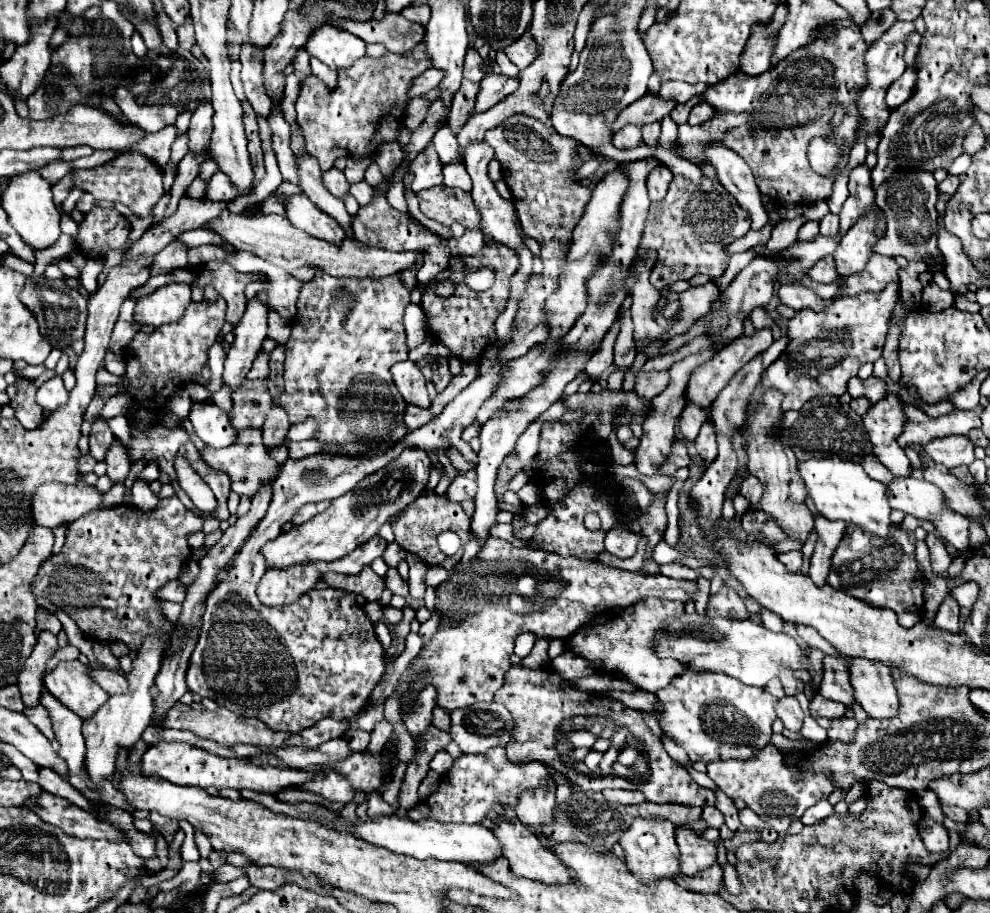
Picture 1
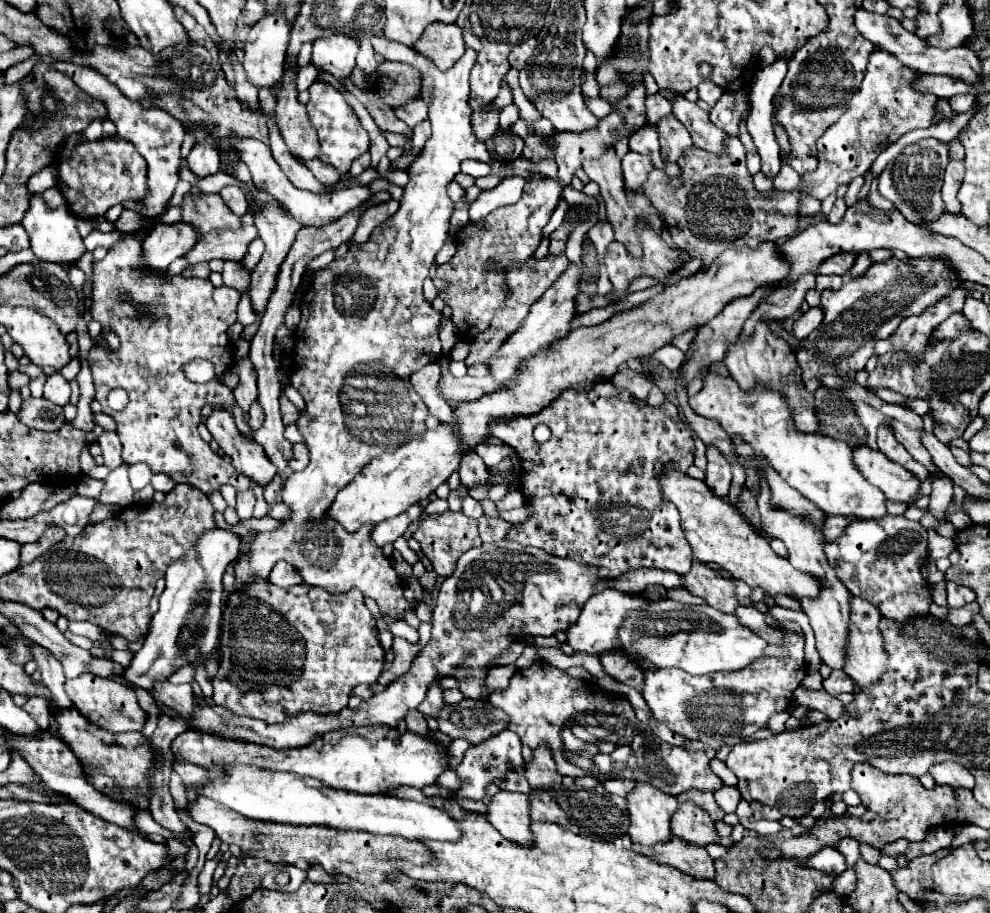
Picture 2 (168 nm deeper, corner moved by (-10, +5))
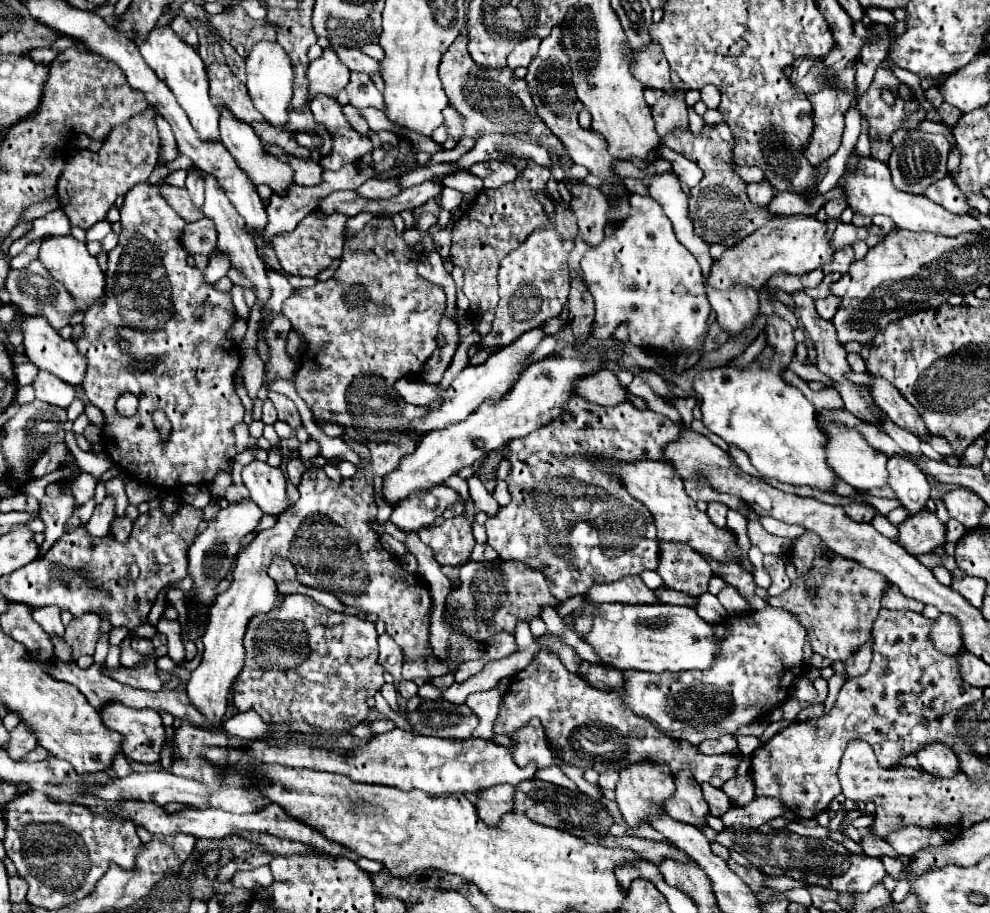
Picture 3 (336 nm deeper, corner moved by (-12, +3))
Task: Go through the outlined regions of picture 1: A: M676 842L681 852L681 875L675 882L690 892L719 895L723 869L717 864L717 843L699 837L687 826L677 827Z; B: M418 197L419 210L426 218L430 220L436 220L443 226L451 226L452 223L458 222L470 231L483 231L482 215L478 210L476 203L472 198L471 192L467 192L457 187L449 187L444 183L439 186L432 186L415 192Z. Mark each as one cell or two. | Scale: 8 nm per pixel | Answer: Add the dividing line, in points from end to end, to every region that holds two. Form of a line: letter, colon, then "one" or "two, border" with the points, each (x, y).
A: two, border (716, 864), (714, 863), (706, 868), (696, 877), (685, 874), (681, 875)
B: one

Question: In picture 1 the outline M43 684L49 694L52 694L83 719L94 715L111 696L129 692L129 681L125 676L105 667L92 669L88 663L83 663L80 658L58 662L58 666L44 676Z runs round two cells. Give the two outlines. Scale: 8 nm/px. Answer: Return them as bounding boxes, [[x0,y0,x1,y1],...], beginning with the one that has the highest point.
[[43,659,110,716],[90,667,129,696]]

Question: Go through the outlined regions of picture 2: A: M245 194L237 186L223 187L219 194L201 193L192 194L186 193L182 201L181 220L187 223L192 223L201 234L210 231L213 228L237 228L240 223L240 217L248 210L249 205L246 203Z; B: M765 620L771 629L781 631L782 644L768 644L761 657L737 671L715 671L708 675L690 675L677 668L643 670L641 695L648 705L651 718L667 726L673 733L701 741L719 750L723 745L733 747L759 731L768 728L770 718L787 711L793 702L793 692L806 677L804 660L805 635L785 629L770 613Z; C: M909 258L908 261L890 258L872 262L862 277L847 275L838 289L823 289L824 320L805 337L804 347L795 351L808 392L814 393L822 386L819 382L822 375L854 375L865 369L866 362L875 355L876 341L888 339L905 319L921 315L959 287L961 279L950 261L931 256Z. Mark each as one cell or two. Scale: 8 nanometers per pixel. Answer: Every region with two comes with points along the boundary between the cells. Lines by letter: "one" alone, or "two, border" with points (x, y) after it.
A: two, border (219, 194), (220, 200), (239, 217)
B: one
C: one

